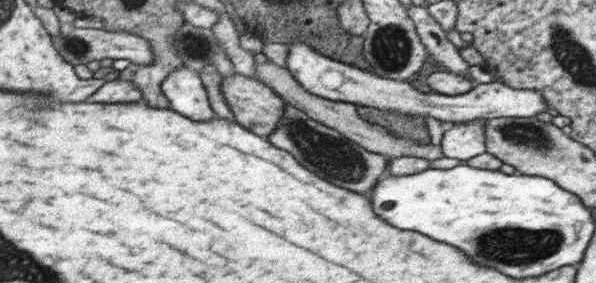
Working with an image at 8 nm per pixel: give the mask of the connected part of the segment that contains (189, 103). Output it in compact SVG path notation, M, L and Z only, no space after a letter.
M185 63L172 70L163 90L170 108L188 119L205 122L216 117L201 77Z

